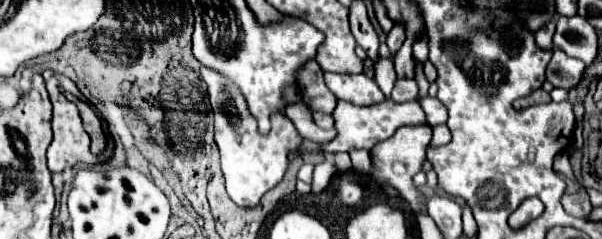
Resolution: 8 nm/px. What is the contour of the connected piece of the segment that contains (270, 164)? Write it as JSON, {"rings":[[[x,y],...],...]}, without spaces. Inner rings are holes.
{"rings":[[[200,68],[200,76],[208,86],[208,98],[214,112],[214,140],[222,158],[222,172],[226,178],[226,192],[240,208],[254,208],[260,204],[260,198],[282,182],[290,156],[302,146],[302,136],[294,128],[292,120],[286,114],[272,114],[270,134],[258,134],[258,122],[246,106],[246,98],[230,78],[222,78],[216,70]]]}

